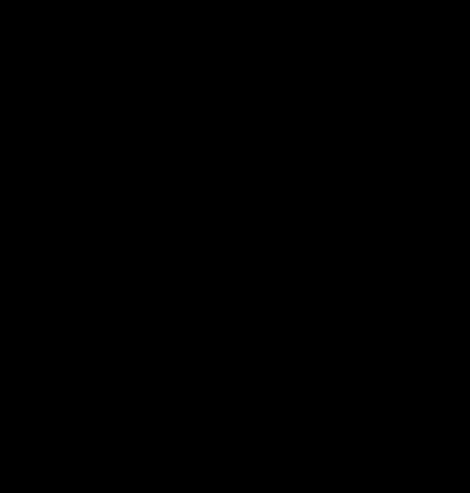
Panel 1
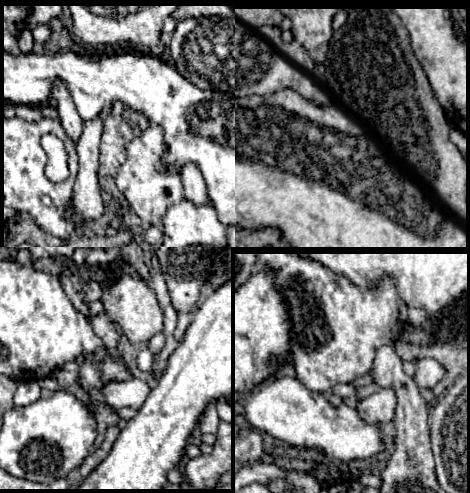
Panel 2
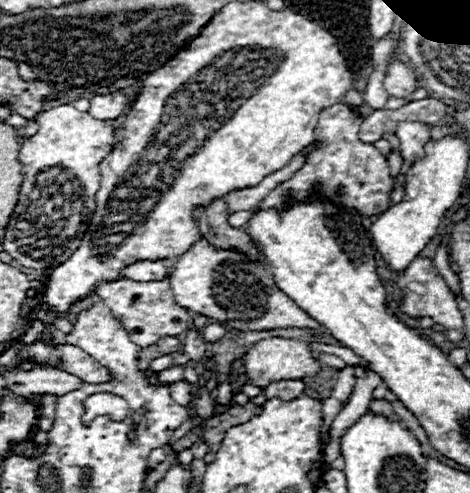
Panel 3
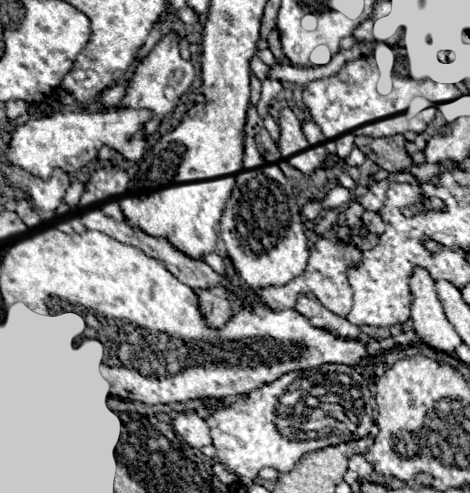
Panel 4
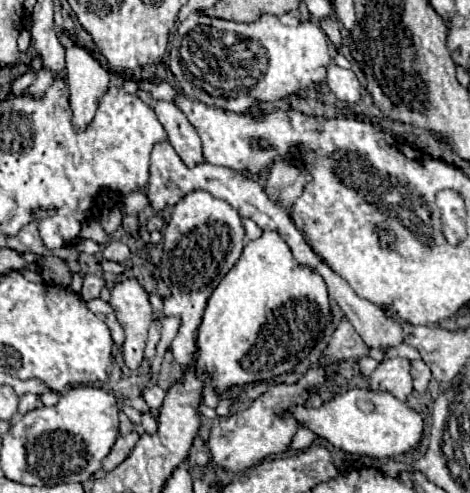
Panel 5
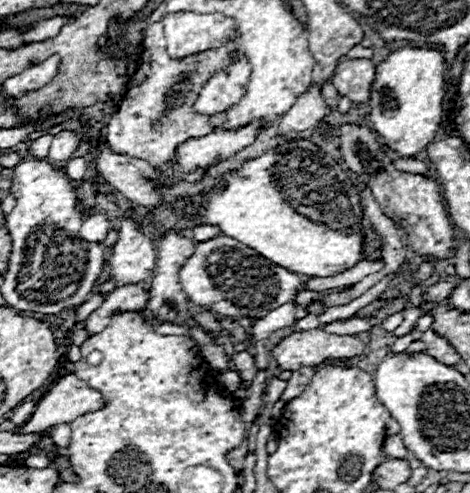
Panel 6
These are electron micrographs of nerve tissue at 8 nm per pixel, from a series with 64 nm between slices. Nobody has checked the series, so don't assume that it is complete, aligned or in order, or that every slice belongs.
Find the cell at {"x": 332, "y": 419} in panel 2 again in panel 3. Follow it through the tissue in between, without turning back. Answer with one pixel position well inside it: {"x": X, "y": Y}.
{"x": 433, "y": 183}

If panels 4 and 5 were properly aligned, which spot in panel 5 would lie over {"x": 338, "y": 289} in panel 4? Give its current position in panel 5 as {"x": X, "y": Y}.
{"x": 157, "y": 161}

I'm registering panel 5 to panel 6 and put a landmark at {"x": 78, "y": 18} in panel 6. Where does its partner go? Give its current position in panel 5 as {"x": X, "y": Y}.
{"x": 468, "y": 96}

